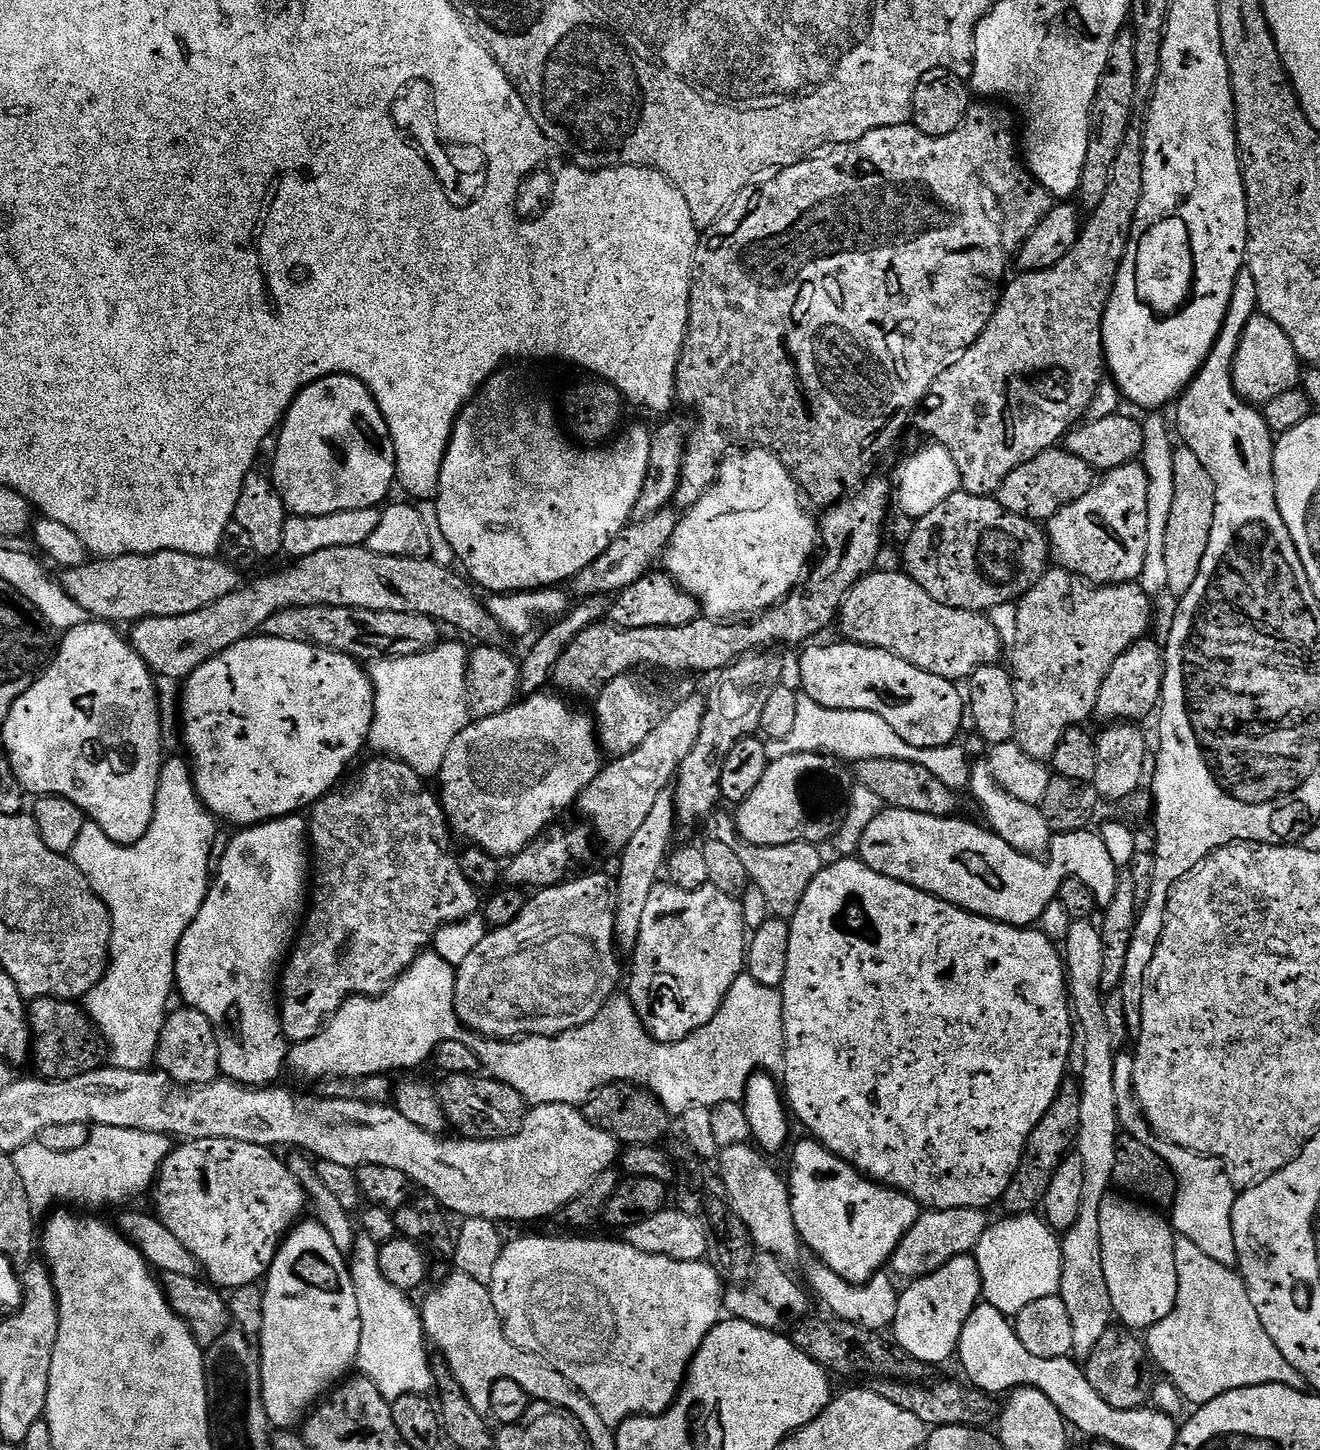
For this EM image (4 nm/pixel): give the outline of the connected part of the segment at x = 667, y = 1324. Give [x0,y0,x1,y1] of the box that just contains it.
[490,1236,726,1430]

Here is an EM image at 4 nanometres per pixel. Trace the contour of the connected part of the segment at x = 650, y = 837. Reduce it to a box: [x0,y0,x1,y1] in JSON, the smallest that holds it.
[615,789,676,953]

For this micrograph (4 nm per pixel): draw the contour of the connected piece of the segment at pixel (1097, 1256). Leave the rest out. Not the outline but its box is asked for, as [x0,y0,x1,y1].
[1059,920,1122,1361]

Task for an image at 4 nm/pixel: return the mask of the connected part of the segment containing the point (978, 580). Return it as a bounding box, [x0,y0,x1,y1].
[903,490,1049,613]

